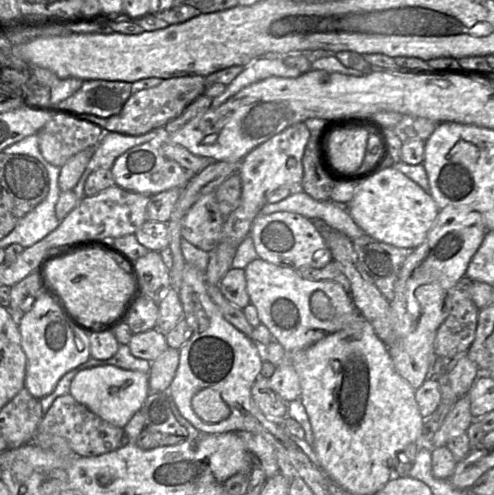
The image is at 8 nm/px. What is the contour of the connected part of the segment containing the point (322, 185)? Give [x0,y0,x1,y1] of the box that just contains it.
[300,130,335,201]

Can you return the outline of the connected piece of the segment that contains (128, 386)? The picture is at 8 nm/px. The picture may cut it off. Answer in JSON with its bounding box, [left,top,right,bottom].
[69,365,149,428]

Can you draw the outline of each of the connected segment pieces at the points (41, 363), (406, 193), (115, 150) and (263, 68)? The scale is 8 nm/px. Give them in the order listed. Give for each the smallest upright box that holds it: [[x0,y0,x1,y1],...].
[[19,291,91,400],[347,167,440,249],[73,128,163,200],[210,59,301,109]]

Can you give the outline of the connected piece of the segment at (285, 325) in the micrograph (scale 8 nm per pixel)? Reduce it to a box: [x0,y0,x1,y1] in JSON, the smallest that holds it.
[244,257,358,353]

